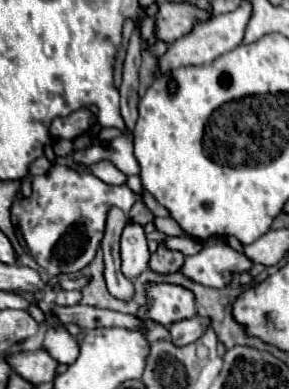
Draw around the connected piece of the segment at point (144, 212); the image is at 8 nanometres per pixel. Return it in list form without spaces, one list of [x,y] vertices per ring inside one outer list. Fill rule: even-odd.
[[[138,200],[138,202],[132,206],[132,210],[130,210],[130,214],[128,214],[128,220],[130,220],[130,222],[136,220],[138,224],[148,224],[148,222],[154,220],[154,214],[146,208],[144,200]]]

